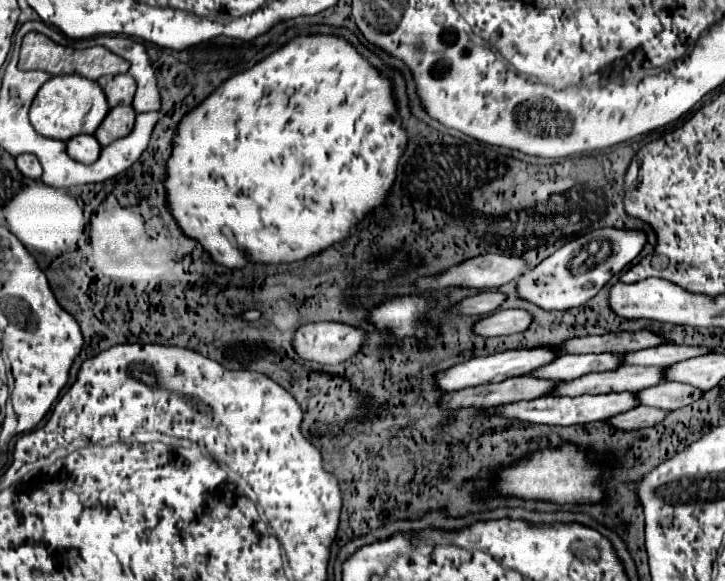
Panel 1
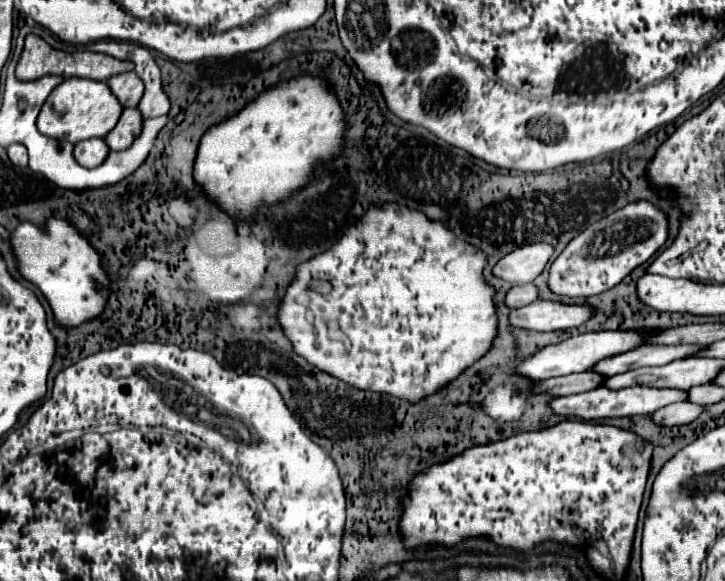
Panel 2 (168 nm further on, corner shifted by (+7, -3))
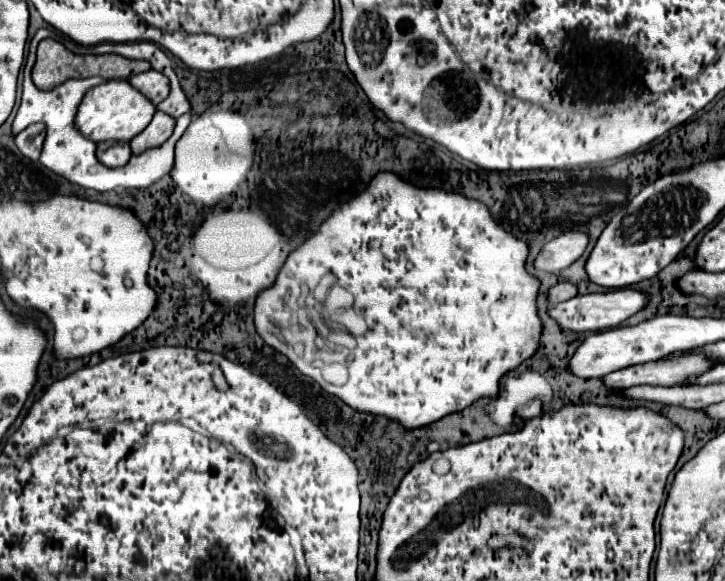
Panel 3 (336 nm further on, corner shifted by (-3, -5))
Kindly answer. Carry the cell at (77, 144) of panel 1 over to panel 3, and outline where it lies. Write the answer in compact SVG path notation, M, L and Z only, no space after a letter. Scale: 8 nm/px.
M102 141L96 145L96 157L106 167L122 167L130 159L130 149L126 143L118 141Z

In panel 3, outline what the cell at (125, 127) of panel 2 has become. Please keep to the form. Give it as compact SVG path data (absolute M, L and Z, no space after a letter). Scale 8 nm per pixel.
M156 111L152 121L148 123L148 127L128 143L132 149L132 155L140 155L142 151L146 151L150 147L162 145L164 139L168 139L172 135L172 129L174 129L174 119L162 111Z

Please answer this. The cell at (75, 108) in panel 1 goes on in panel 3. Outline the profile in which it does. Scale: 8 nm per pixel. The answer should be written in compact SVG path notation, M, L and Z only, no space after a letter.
M106 81L90 89L84 99L78 105L74 125L76 129L90 141L130 141L136 133L148 125L152 119L152 113L156 107L144 99L142 93L138 93L128 81Z

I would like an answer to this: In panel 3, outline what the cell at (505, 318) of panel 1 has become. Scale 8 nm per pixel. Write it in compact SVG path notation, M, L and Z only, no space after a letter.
M616 289L608 293L590 293L590 295L576 295L556 307L548 309L548 315L568 331L602 331L610 327L618 327L622 321L632 317L638 309L646 303L646 295L632 291L632 289Z

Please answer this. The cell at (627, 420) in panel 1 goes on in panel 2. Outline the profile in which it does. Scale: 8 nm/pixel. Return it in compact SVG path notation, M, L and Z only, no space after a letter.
M674 403L668 407L662 407L660 411L652 413L654 423L658 425L686 425L692 423L694 419L698 419L698 415L702 415L704 407L698 407L696 403Z

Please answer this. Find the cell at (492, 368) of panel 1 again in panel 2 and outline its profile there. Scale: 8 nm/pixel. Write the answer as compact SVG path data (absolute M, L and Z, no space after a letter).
M642 327L642 329L618 329L618 331L596 331L596 333L582 333L582 335L574 335L568 337L562 343L556 345L548 345L542 351L534 353L532 357L524 359L522 363L516 365L516 371L520 375L526 375L530 379L550 379L550 377L560 377L560 375L570 375L570 373L580 373L586 369L592 369L594 363L606 359L606 357L614 357L632 349L638 349L638 345L646 345L648 339L652 335L658 335L662 329L654 327Z

